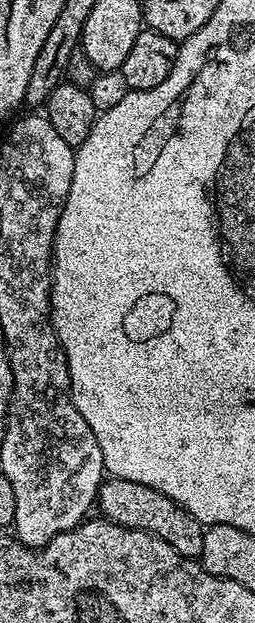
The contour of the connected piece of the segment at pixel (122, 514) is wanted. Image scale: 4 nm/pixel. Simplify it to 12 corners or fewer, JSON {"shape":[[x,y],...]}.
{"shape":[[109,476],[100,517],[200,559],[206,527],[175,500]]}

